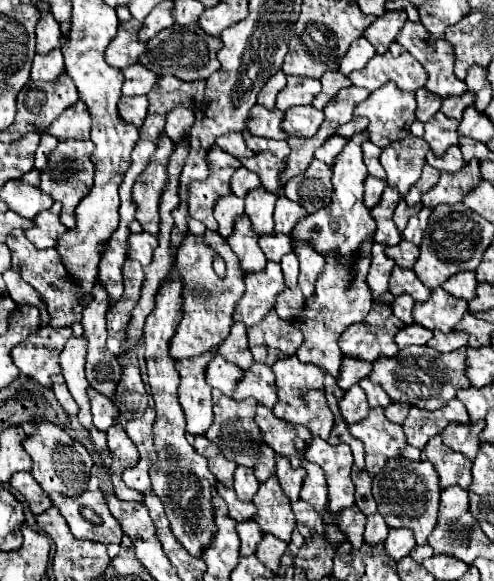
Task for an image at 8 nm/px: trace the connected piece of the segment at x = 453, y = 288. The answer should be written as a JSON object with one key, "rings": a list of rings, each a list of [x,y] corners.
{"rings":[[[464,271],[464,273],[452,275],[442,287],[444,287],[448,293],[452,293],[454,297],[458,297],[458,299],[468,299],[468,301],[470,301],[470,299],[476,295],[476,285],[478,285],[476,275]]]}

